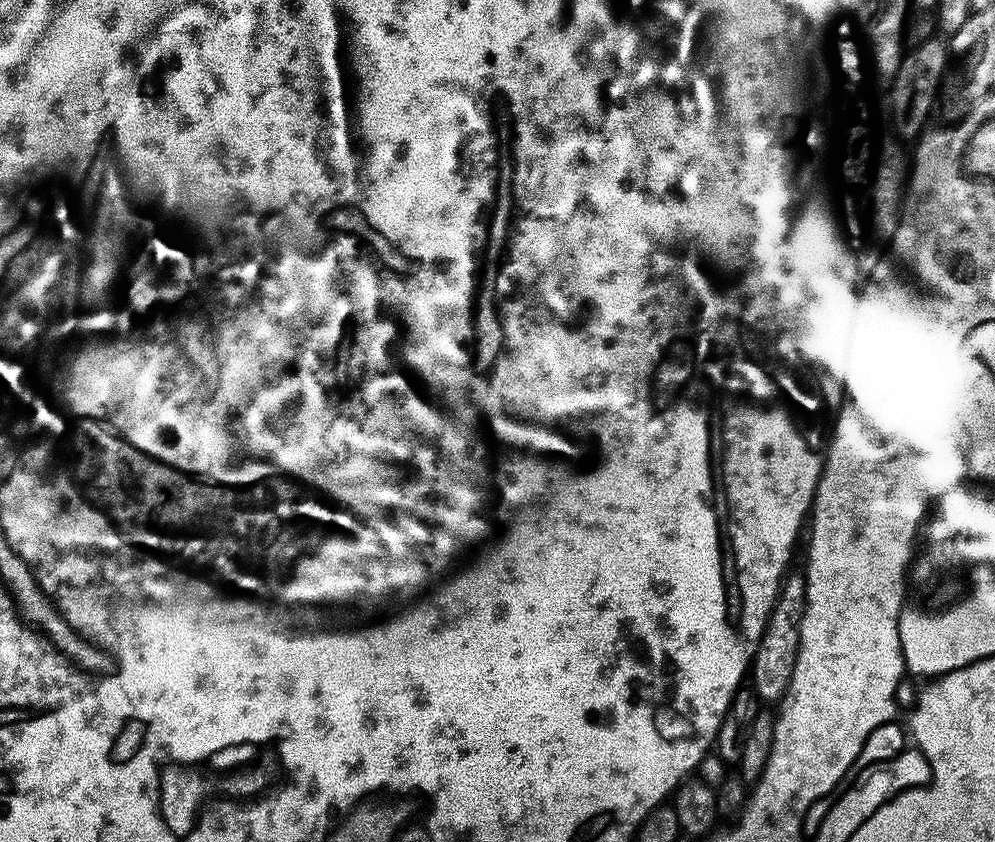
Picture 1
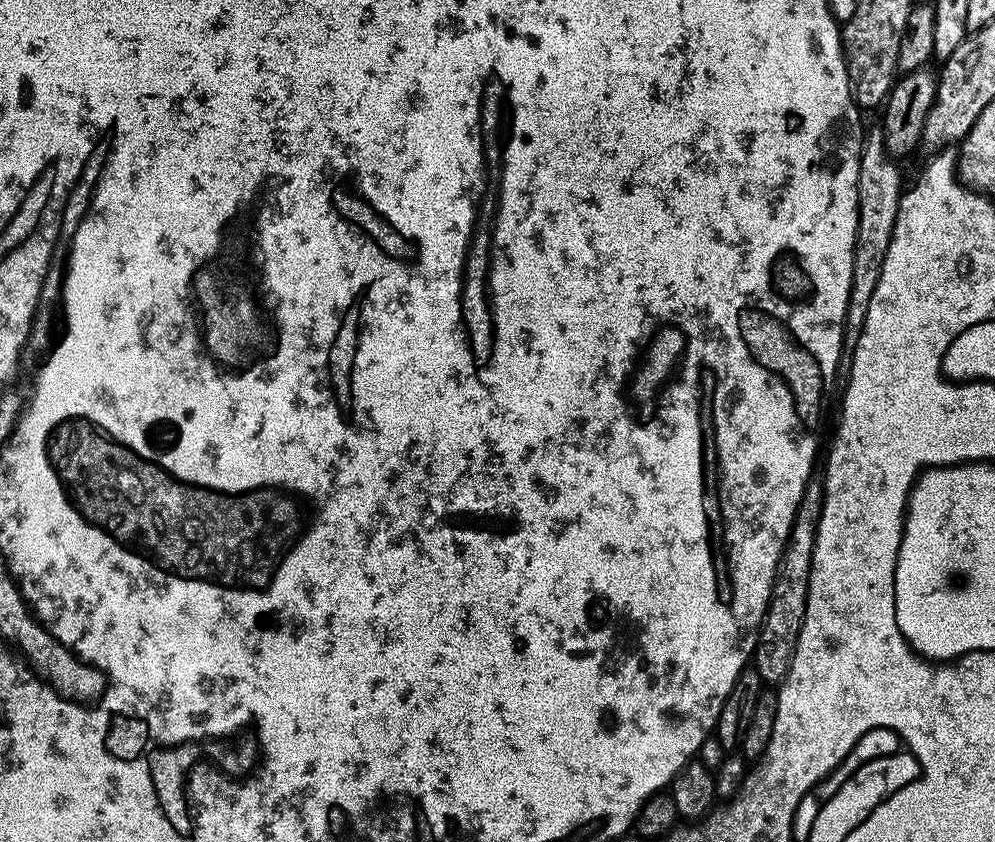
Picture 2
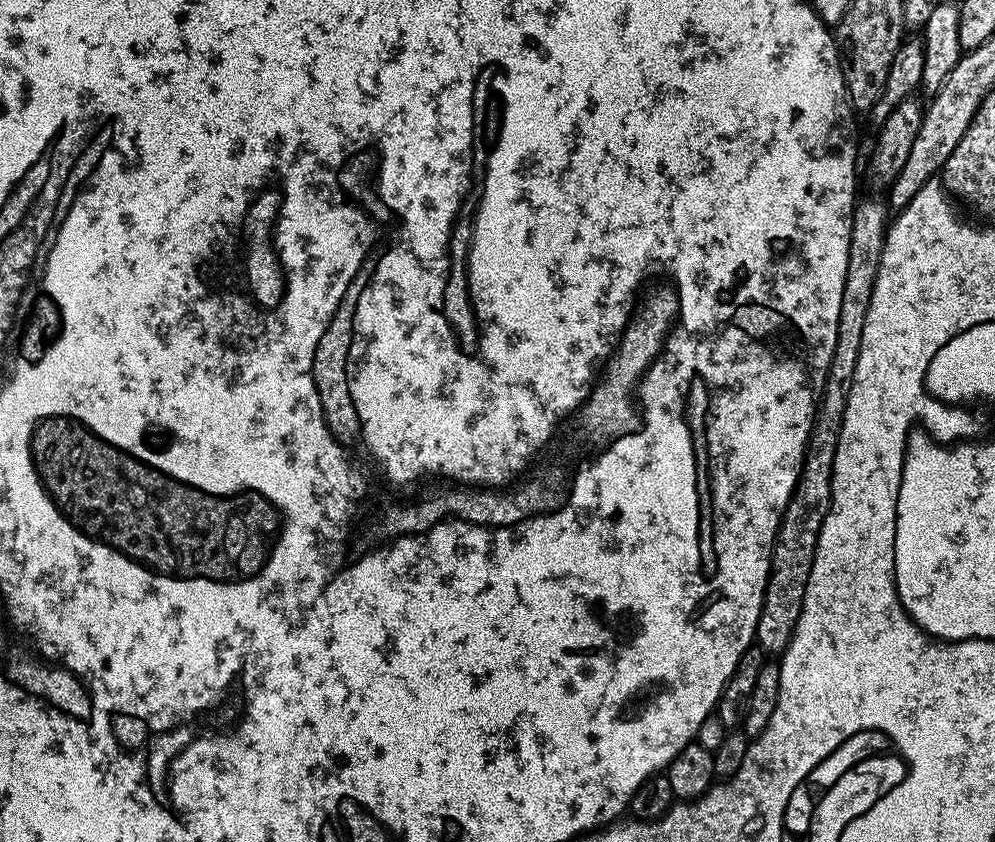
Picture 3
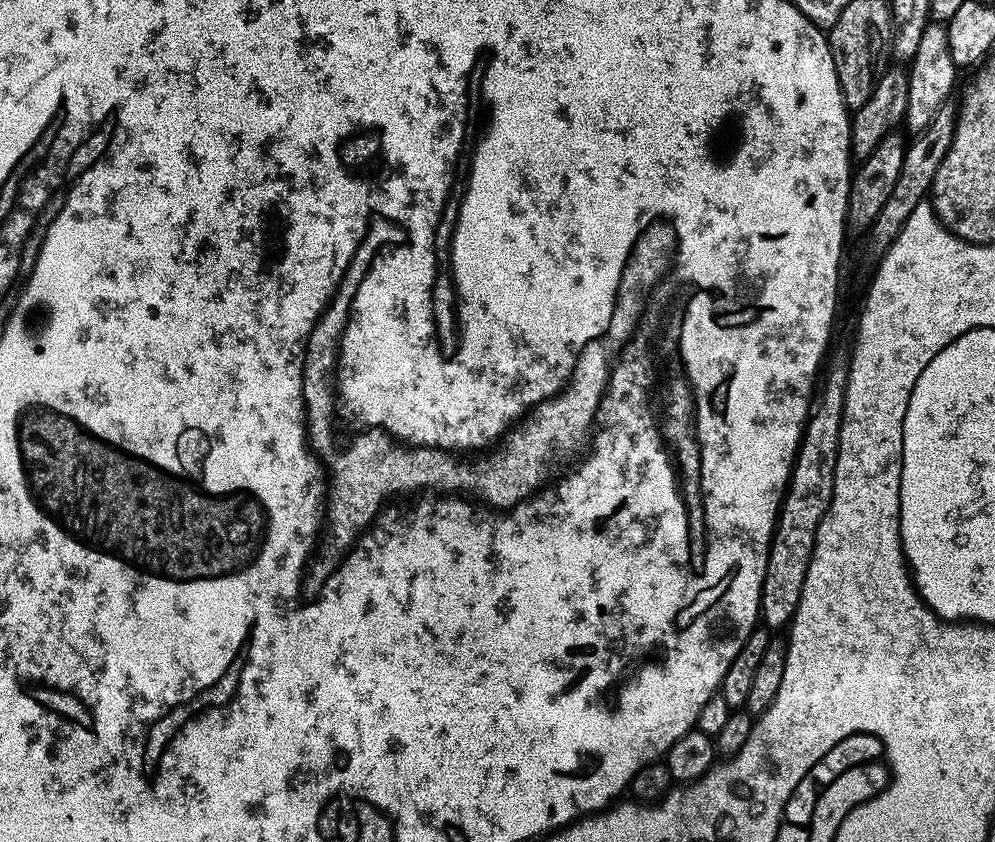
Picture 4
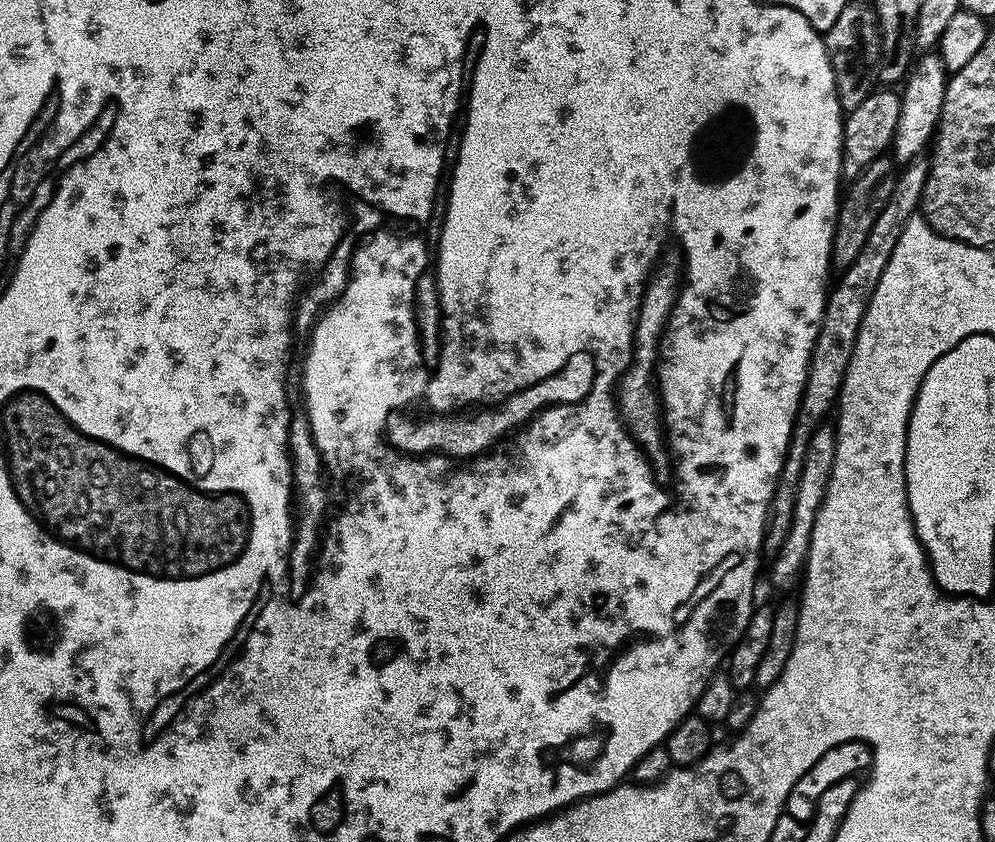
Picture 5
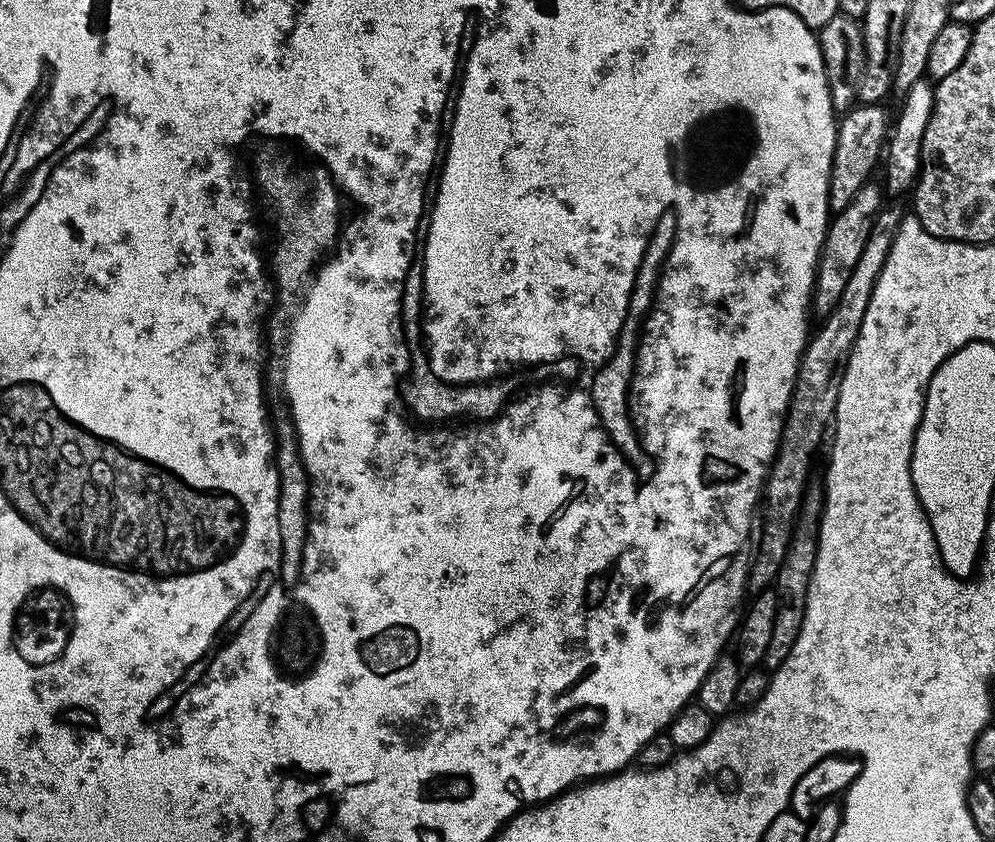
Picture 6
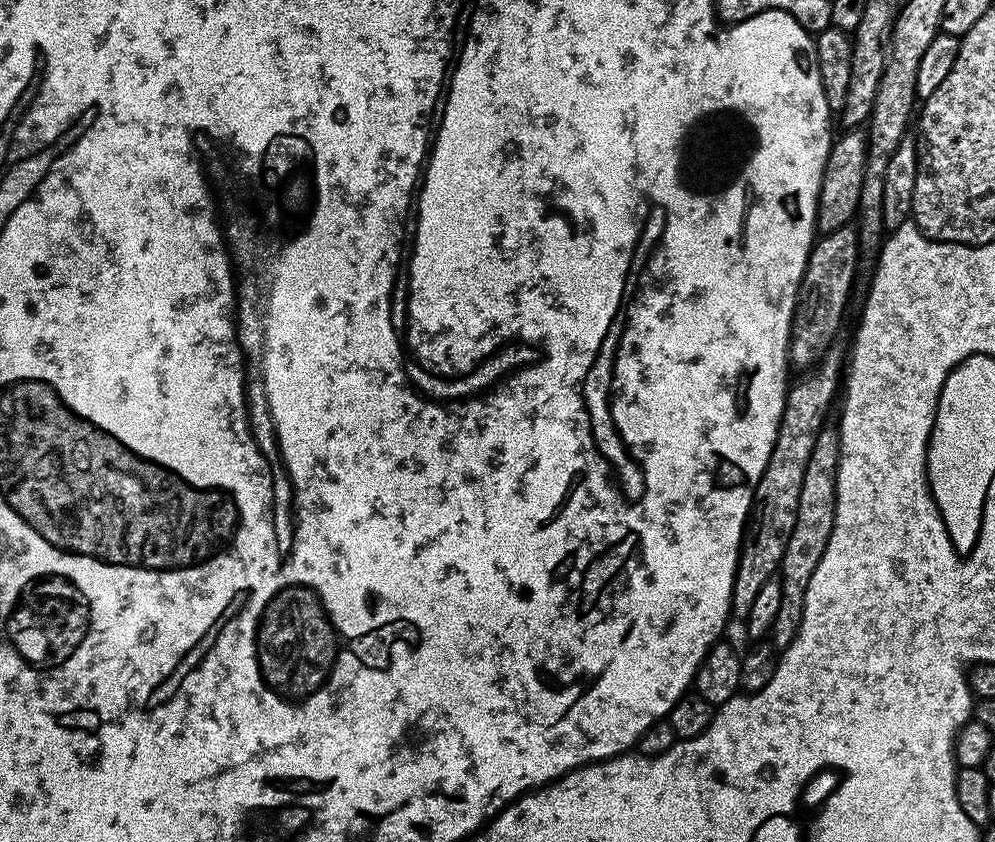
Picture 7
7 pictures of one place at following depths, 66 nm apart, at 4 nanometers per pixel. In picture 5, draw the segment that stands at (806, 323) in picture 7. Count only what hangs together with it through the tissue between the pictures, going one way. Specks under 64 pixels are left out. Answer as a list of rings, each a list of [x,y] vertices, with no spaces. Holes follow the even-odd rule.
[[[885,154],[874,158],[843,189],[840,197],[840,209],[836,215],[836,229],[834,230],[834,242],[832,243],[831,267],[836,270],[843,270],[858,258],[858,253],[862,250],[866,237],[870,235],[870,229],[874,227],[874,222],[878,219],[878,214],[886,206],[886,201],[890,199],[890,194],[894,194],[894,182],[898,175],[898,165],[891,155]]]

